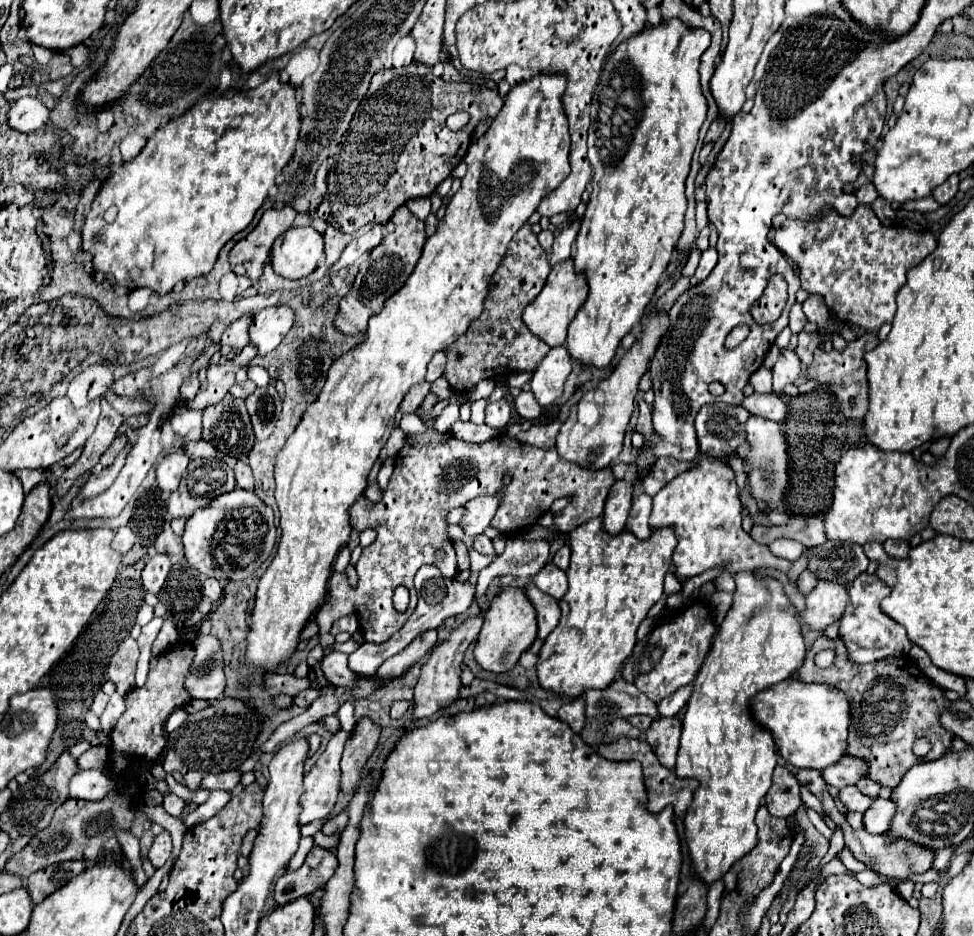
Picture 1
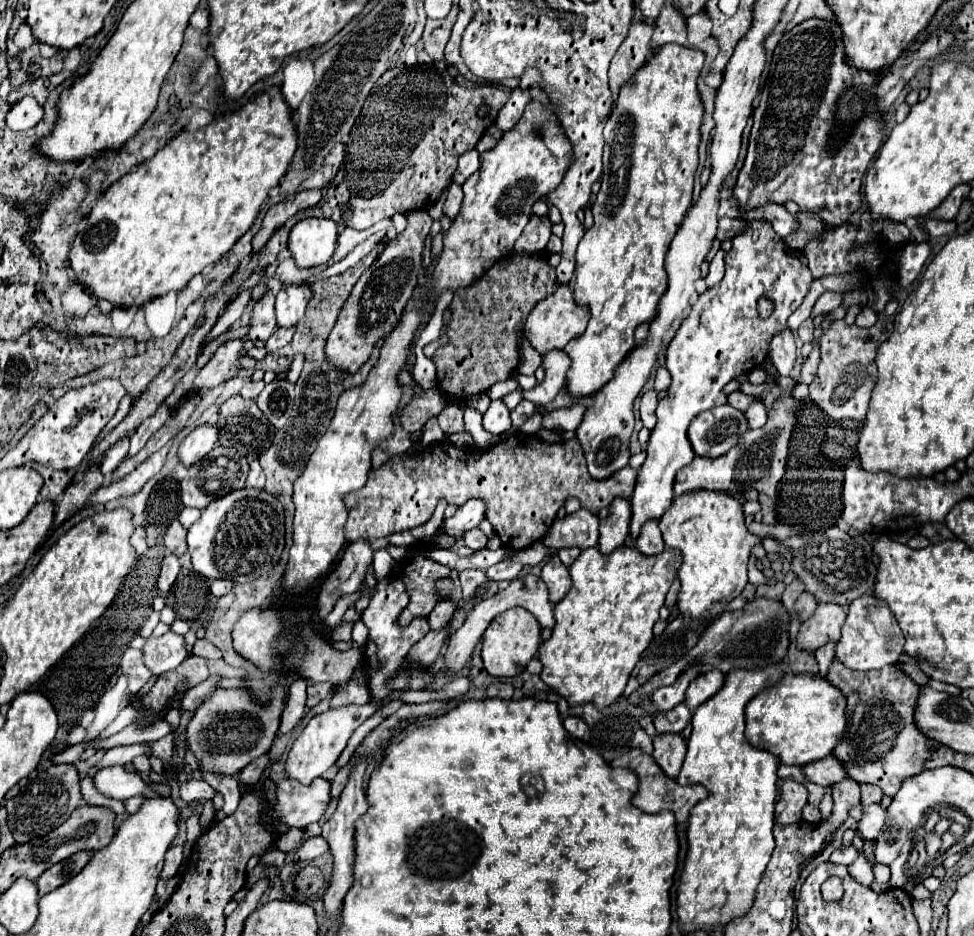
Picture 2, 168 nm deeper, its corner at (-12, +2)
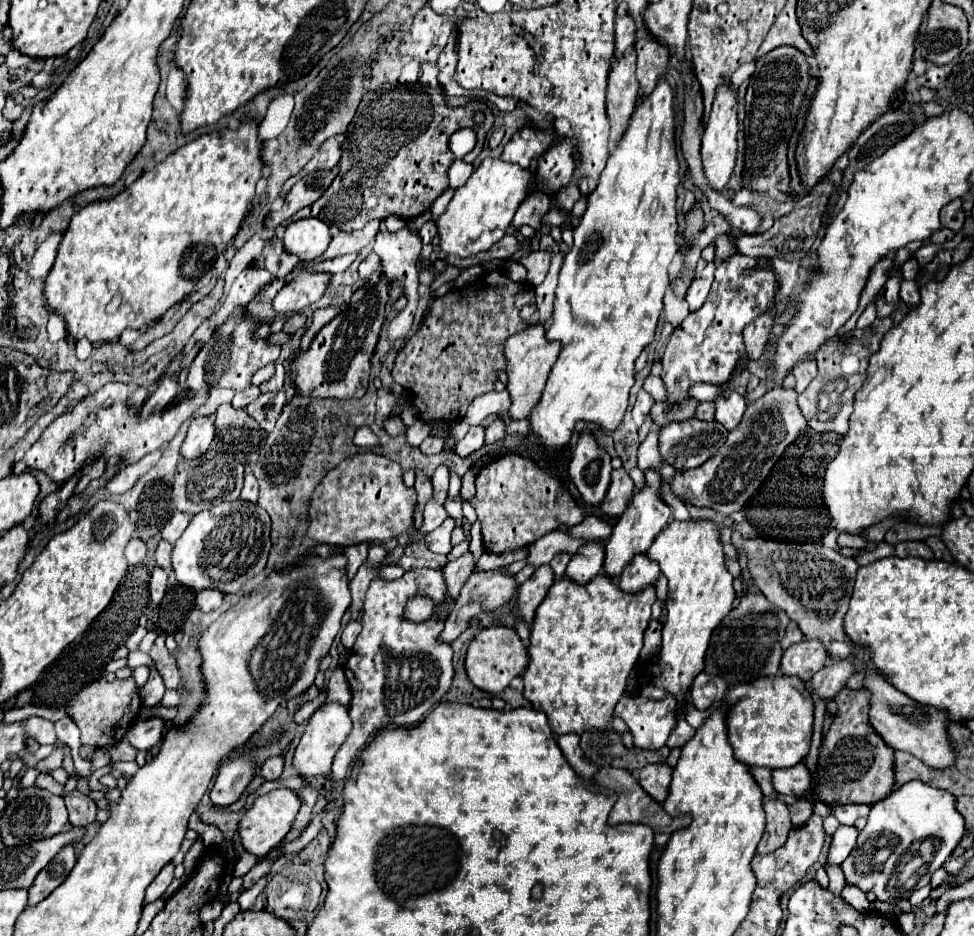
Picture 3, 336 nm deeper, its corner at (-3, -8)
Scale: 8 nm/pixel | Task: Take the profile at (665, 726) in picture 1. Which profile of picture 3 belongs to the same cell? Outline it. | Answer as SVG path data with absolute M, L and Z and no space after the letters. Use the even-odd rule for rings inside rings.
M665 763L645 765L639 771L637 781L647 791L647 795L651 795L657 803L663 803L669 791L669 783L671 783L671 769Z

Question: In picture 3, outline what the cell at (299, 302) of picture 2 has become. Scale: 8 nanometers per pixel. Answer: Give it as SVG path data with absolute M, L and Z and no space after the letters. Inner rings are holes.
M301 273L297 277L293 277L275 297L273 307L277 311L277 315L285 317L289 313L299 313L303 311L307 305L315 303L317 299L323 297L327 285L331 283L331 275L329 273Z

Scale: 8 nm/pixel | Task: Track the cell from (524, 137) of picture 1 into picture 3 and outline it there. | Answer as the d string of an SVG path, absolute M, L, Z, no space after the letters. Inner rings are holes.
M485 159L471 173L467 183L455 191L445 213L441 213L439 217L433 217L427 211L425 215L419 215L407 225L411 229L417 229L431 219L437 225L441 249L449 255L467 257L479 251L487 251L493 243L497 243L505 235L517 207L529 195L529 189L527 189L529 179L531 179L531 173L527 169L517 167L517 163L503 163L501 159Z

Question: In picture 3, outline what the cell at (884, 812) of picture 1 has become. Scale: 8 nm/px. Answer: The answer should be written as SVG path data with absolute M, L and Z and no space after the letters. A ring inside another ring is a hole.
M841 825L831 839L831 847L829 847L829 855L827 855L827 865L841 865L849 853L855 847L859 831L855 827L845 827Z

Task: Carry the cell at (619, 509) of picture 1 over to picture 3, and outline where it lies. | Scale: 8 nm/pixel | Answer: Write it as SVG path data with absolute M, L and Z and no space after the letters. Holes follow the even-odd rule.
M591 541L573 555L573 559L565 569L565 577L585 585L589 583L589 579L601 573L603 559L605 559L605 541Z

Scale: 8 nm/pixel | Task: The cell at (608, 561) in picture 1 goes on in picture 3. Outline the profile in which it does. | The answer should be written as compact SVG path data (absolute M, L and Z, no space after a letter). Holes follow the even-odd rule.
M597 575L587 585L577 585L569 579L559 579L549 589L549 595L537 607L537 615L531 627L529 645L529 667L523 673L523 695L533 705L547 715L549 727L555 735L563 733L585 733L585 731L605 731L611 723L613 709L623 697L627 687L627 677L631 675L641 647L643 633L651 617L651 605L655 601L655 589L647 587L637 595L629 595L617 589L617 585L605 577Z

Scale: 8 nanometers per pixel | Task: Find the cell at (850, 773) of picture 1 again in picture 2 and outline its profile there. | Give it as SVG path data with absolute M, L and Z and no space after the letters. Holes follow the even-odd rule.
M826 757L826 759L822 759L822 761L804 765L804 773L806 773L808 781L818 783L818 785L822 785L822 787L836 785L838 781L848 779L848 777L846 777L846 767L844 767L836 757Z

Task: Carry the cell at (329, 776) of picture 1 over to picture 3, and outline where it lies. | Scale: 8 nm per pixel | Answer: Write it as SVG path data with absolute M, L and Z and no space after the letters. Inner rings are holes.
M275 789L269 791L267 795L259 795L237 823L237 833L241 837L243 849L249 851L251 855L267 855L275 845L279 845L285 839L299 807L301 801L291 789Z

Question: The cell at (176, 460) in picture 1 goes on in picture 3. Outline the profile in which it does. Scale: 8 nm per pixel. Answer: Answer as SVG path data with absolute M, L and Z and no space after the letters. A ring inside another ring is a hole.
M195 417L191 421L191 425L189 425L187 437L183 441L181 455L185 459L197 459L197 457L201 457L209 449L213 437L215 437L213 419L211 417Z

